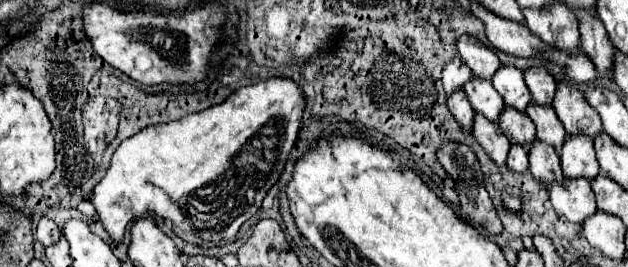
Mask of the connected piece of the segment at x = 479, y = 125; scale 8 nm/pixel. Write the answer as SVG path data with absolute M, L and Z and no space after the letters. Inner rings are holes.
M477 113L475 125L473 125L473 137L499 167L507 165L511 143L507 143L507 137L503 135L503 131L499 131L497 123L491 123L489 119L483 119L483 115Z

